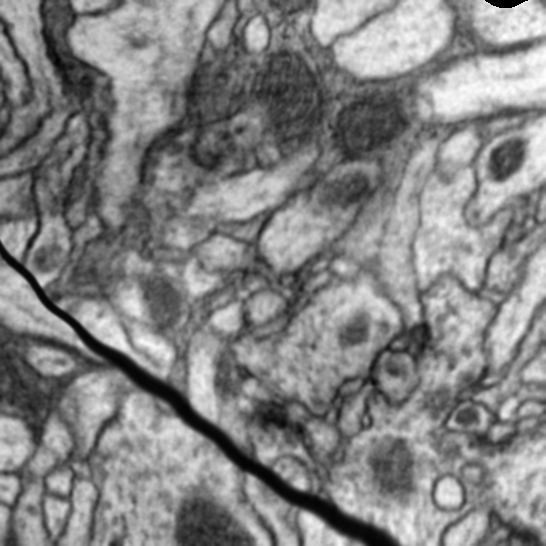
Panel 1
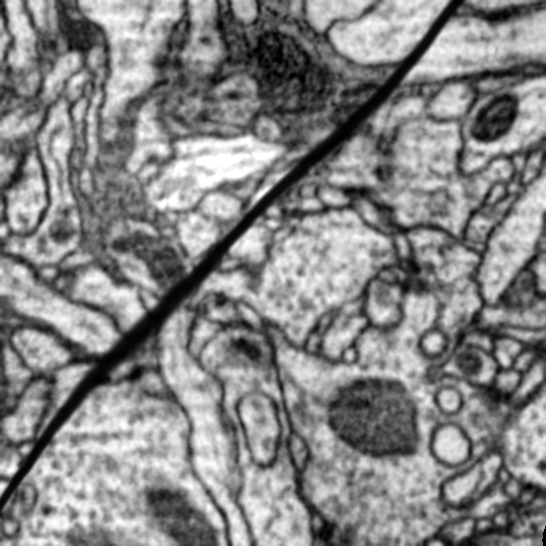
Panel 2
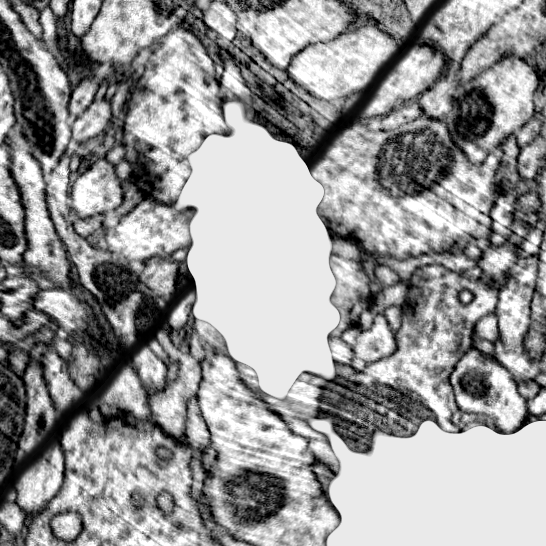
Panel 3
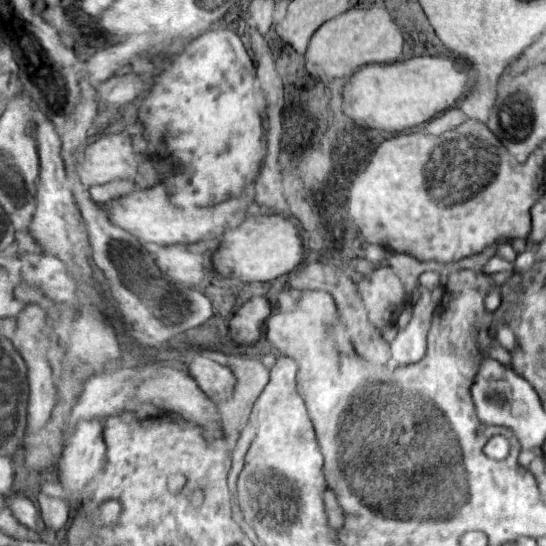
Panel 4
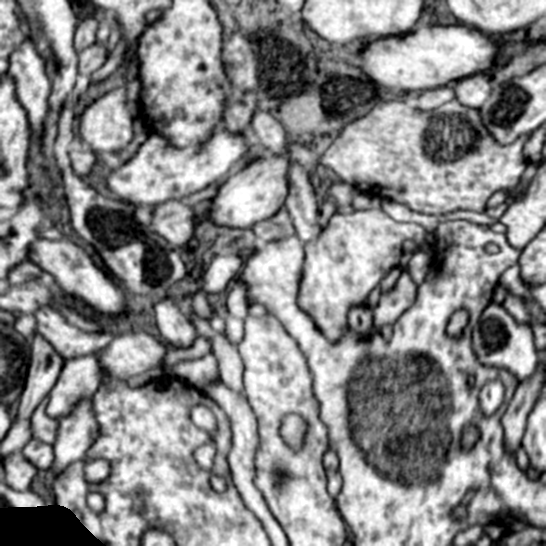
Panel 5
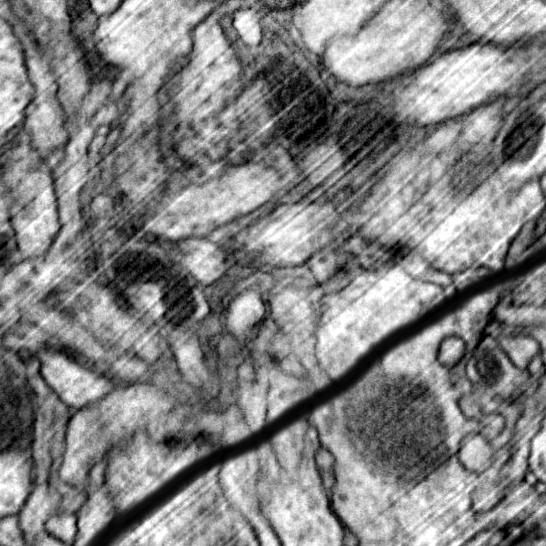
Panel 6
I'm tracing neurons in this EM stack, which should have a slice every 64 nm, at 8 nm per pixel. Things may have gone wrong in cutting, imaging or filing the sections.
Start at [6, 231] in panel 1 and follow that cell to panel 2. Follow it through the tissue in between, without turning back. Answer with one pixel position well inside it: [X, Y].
[26, 204]

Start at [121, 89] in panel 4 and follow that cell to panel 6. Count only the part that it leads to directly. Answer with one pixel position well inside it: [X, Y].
[106, 116]

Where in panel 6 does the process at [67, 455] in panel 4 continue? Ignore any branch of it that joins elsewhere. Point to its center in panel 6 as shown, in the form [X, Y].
[95, 521]

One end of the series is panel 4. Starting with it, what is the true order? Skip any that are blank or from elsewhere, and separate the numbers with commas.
4, 3, 5, 6, 2, 1

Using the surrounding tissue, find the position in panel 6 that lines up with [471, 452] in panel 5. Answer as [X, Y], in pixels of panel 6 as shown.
[476, 467]

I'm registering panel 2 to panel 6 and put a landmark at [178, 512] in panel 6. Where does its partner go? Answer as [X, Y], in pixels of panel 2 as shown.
[139, 492]

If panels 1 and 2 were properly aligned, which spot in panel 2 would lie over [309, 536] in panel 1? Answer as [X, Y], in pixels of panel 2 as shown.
[255, 521]

